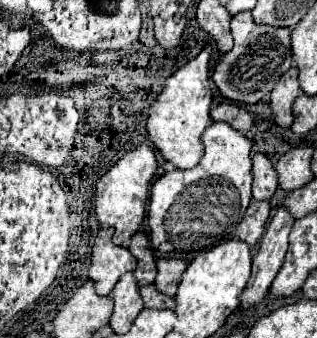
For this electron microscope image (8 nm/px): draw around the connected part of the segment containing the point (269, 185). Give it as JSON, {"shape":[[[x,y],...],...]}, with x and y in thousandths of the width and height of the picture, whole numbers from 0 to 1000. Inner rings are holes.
{"shape":[[[826,453],[795,464],[795,589],[801,595],[852,595],[864,577],[877,541],[871,541],[871,506],[852,482],[852,470]]]}

